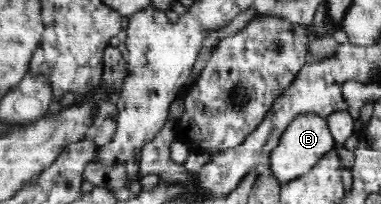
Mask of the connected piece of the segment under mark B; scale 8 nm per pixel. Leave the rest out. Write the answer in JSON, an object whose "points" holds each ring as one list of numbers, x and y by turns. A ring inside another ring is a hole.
{"points":[[314,113,298,115,286,127,278,146,270,153,268,167,280,184,286,184,286,182,306,174,313,166,317,165,317,162,326,153,329,153,336,146,338,144,330,132,328,119]]}

